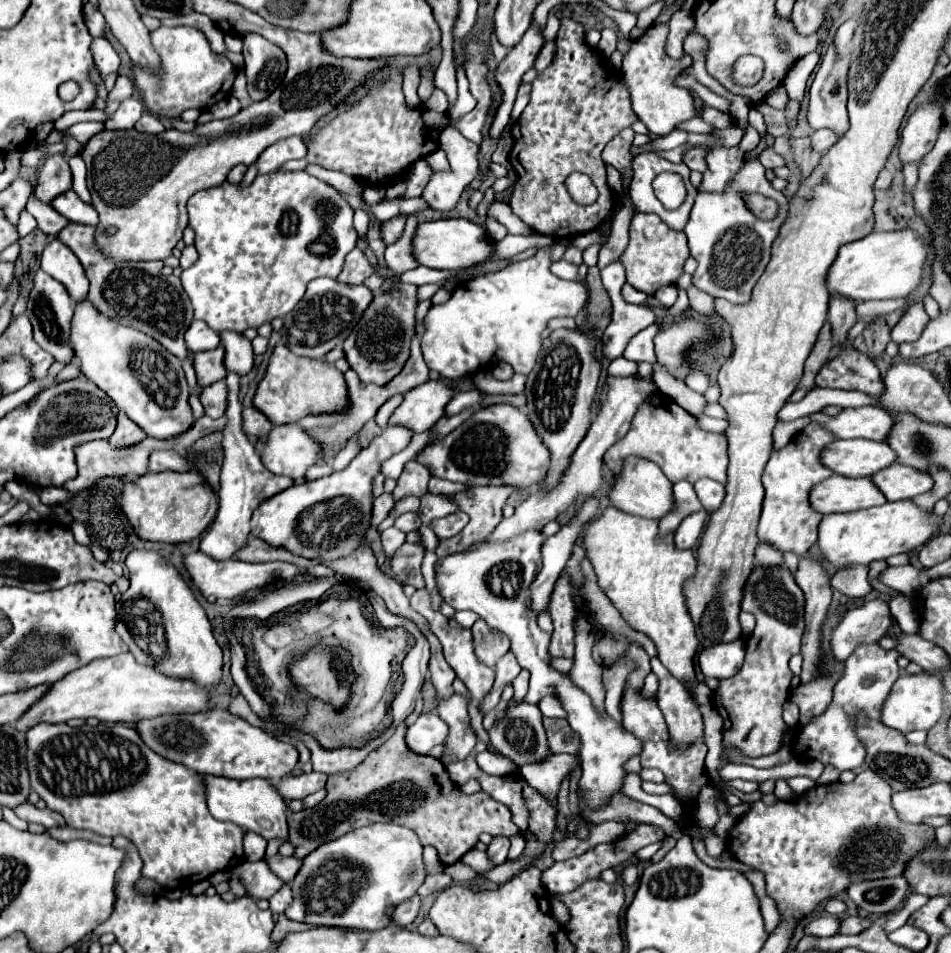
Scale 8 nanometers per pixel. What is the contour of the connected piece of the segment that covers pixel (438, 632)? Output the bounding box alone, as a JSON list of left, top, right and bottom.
[410,589,494,701]

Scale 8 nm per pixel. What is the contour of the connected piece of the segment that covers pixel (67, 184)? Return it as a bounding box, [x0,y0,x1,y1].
[36,155,72,203]

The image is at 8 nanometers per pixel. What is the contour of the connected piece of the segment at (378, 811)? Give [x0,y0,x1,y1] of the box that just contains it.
[288,723,520,865]

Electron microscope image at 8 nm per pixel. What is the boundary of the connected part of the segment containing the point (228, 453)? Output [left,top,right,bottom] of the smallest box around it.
[200,373,294,561]

